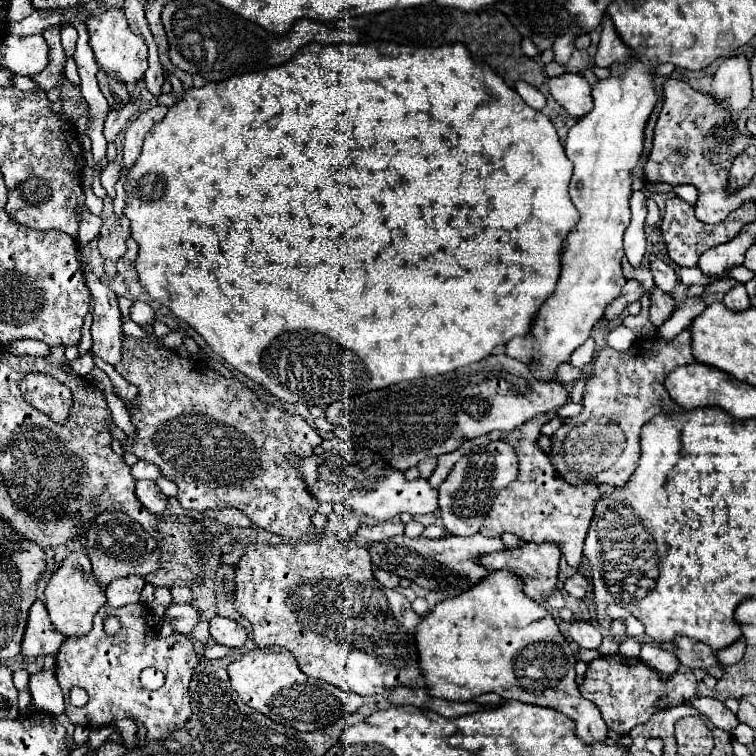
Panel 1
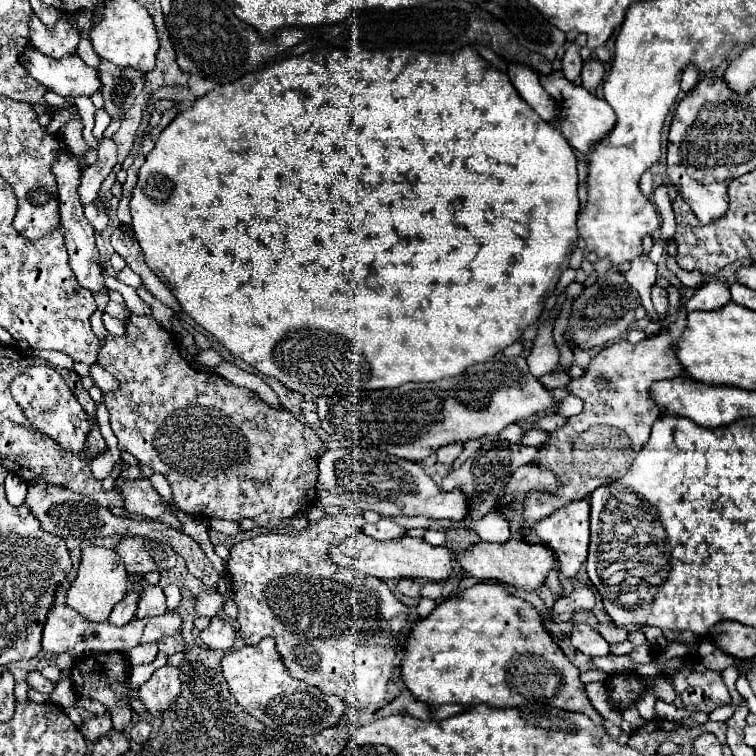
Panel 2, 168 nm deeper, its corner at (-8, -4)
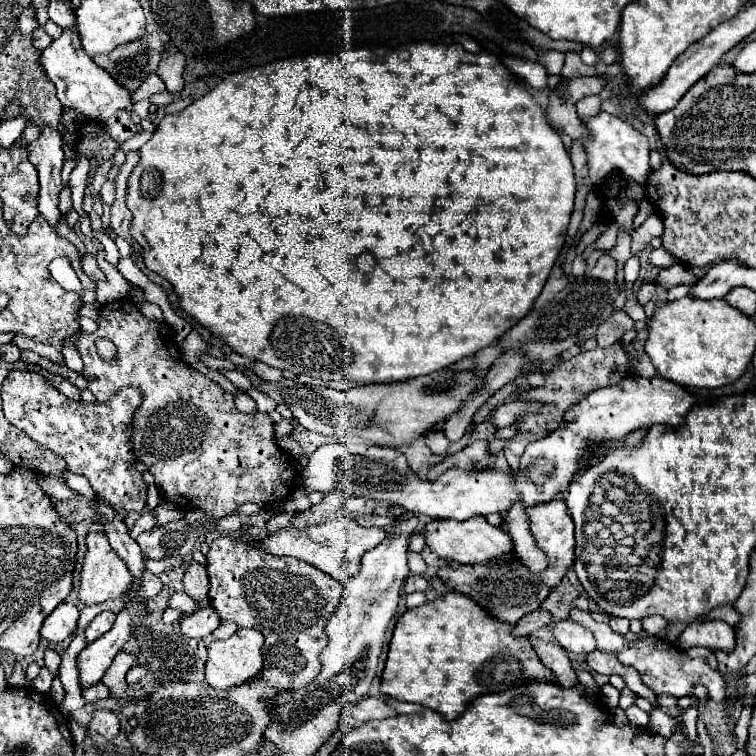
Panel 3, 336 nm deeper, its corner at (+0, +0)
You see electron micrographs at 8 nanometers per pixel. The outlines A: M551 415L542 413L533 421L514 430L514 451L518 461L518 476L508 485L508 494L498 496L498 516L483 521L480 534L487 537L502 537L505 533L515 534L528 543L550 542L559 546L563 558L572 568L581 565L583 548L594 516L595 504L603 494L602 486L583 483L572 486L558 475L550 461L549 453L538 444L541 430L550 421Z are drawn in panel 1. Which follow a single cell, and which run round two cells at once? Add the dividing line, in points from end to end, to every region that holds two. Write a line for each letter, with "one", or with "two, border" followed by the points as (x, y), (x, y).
A: one

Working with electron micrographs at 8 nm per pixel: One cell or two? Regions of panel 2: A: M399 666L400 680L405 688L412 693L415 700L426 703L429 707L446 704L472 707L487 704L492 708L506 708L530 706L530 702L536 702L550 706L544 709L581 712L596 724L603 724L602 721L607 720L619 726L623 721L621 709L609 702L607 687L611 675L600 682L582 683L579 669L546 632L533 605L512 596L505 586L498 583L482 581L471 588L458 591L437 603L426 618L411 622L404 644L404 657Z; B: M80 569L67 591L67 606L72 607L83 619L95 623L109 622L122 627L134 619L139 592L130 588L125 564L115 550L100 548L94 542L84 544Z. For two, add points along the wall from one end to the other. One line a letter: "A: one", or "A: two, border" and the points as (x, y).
A: two, border (585, 684), (584, 688), (589, 702), (603, 719)
B: two, border (130, 588), (111, 609), (107, 621)

